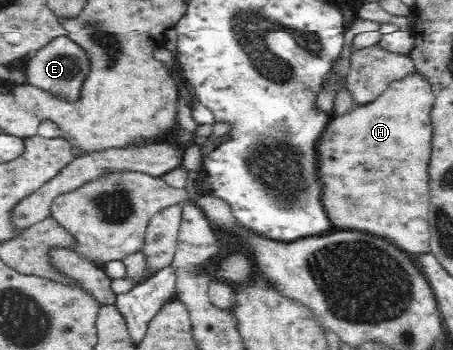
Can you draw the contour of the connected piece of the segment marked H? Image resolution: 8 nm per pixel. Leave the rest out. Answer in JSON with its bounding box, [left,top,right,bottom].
[317,71,434,254]

